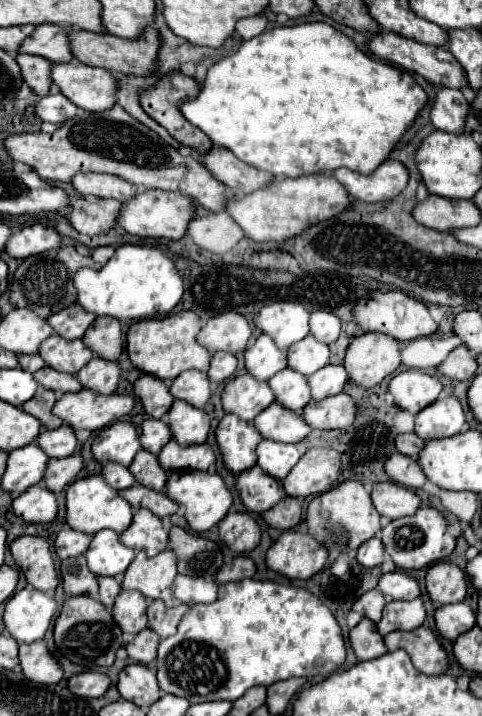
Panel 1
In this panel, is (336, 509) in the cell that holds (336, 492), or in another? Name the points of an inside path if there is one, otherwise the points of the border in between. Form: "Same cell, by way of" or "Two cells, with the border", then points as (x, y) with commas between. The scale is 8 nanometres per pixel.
Same cell, by way of (335, 501)

